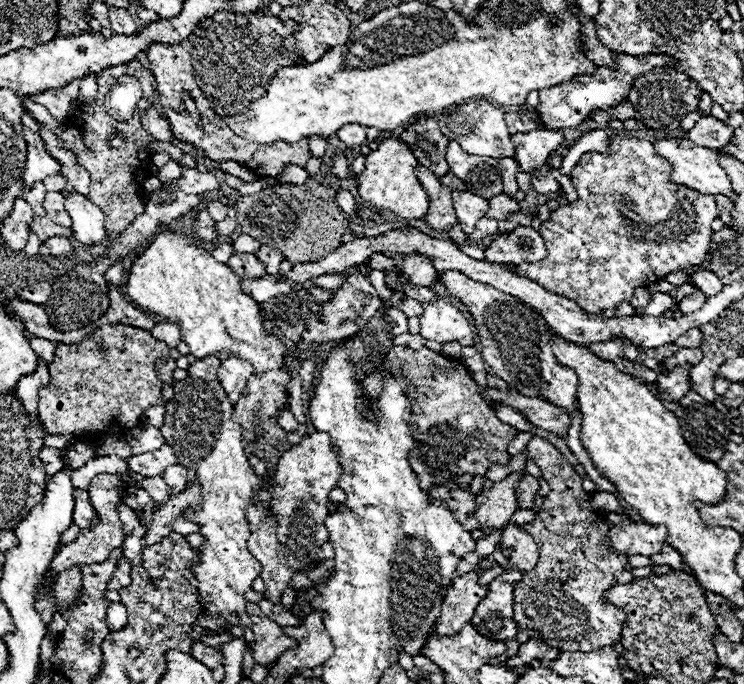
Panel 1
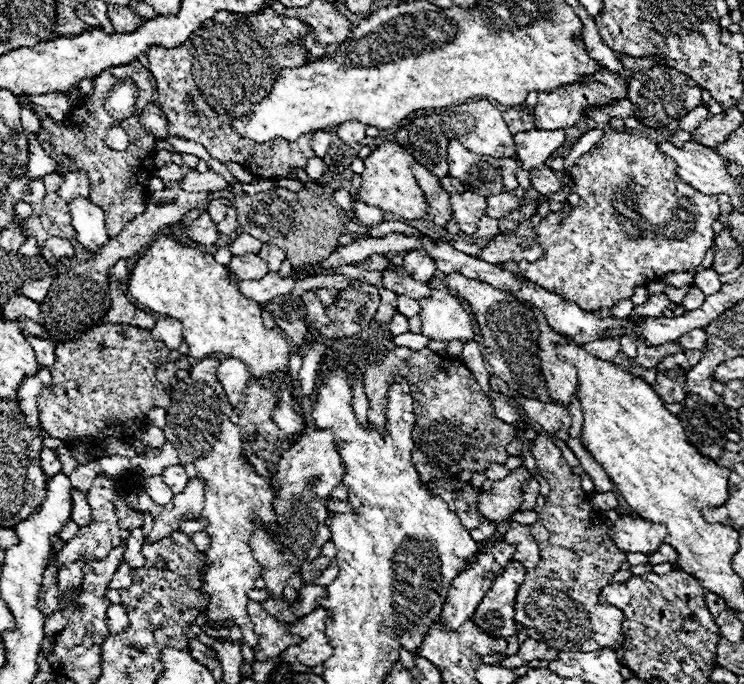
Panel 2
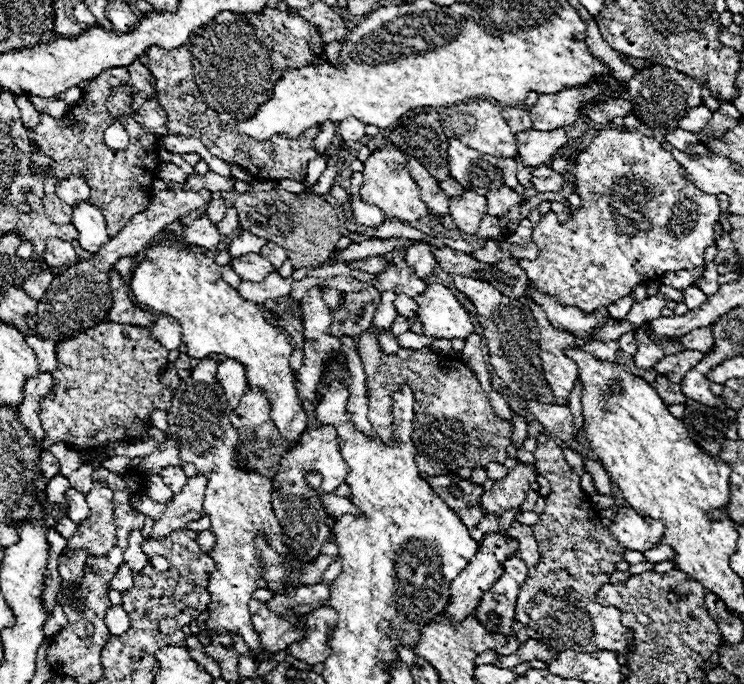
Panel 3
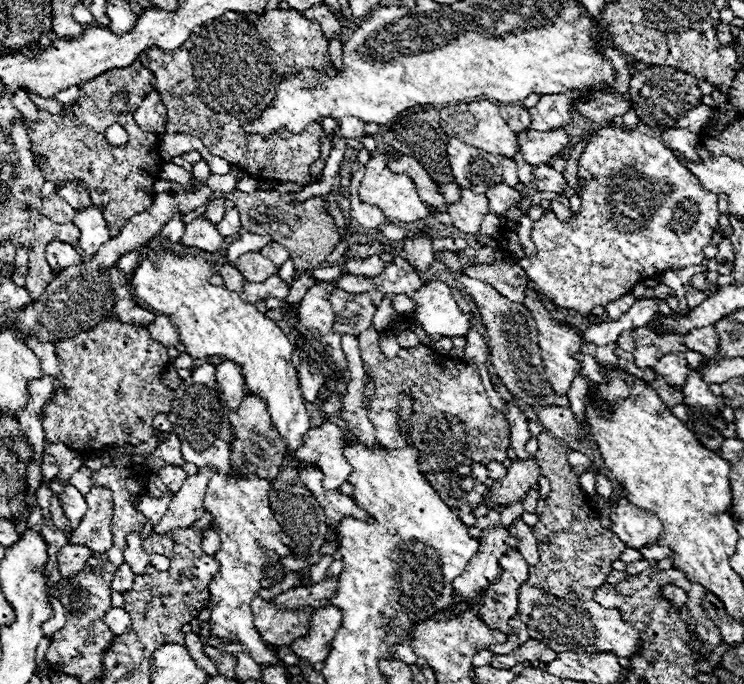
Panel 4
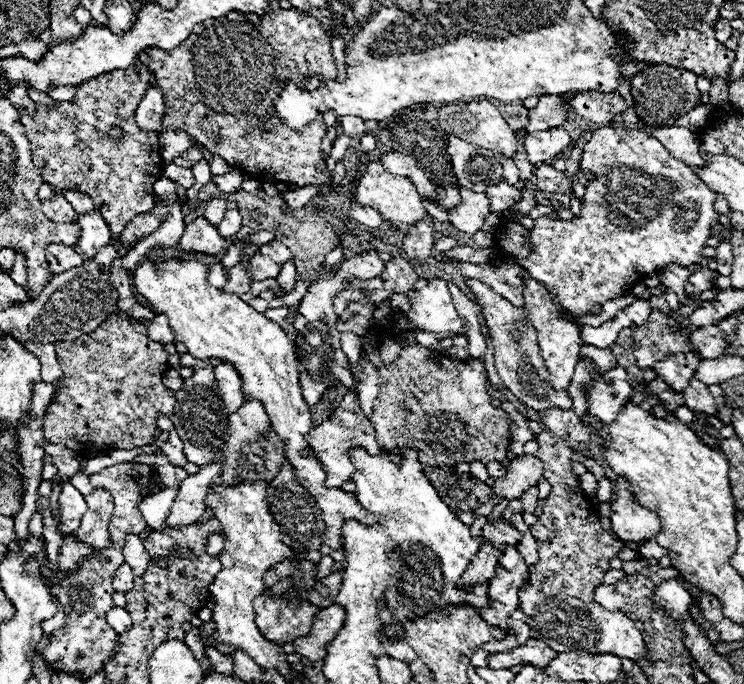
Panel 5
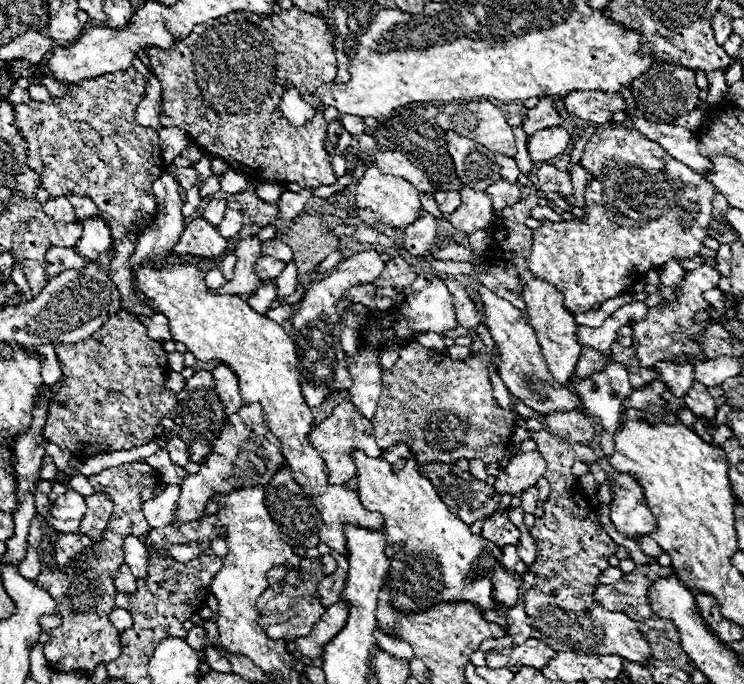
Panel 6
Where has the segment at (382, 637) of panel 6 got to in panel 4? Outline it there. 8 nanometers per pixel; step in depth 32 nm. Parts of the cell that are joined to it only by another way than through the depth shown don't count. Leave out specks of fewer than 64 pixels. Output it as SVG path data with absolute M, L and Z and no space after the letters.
M407 643L396 644L389 648L389 652L395 659L401 660L408 665L414 663L418 658L411 646Z

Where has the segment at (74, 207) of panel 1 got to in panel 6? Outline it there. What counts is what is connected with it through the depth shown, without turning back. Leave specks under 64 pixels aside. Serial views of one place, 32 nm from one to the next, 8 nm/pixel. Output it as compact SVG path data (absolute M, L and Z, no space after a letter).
M102 218L84 220L82 226L84 226L84 234L82 234L80 242L76 242L76 250L82 258L88 258L90 262L96 262L100 254L104 254L112 248L110 228L104 224Z

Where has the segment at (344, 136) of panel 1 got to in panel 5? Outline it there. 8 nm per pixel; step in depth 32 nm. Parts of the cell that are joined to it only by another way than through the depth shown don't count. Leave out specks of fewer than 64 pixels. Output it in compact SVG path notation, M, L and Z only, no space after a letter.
M342 116L338 118L344 134L356 138L356 136L362 136L366 134L366 126L364 126L364 120L362 118L356 118L356 116Z

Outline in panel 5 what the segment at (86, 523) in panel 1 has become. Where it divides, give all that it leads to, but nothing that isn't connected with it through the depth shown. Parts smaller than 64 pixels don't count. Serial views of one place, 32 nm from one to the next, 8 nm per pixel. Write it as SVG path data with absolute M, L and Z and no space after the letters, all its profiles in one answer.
M64 482L62 484L62 494L58 498L58 514L60 514L60 520L56 526L62 534L72 534L78 526L80 526L80 520L86 512L86 502L84 502L84 496L70 484L70 482Z

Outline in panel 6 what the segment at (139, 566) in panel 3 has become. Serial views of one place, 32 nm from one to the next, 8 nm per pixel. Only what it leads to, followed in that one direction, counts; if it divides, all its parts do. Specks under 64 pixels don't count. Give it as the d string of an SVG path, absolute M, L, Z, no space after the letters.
M126 538L124 540L124 554L126 554L126 564L130 566L130 572L136 578L146 578L148 576L148 552L146 552L146 546L140 544L138 538Z

